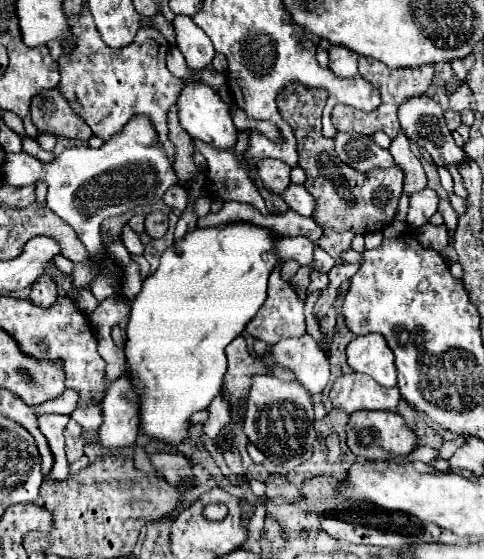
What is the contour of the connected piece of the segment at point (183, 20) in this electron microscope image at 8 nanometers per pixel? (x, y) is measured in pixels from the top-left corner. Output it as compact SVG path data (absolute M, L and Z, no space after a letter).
M174 15L172 25L176 31L176 47L186 57L188 67L204 69L214 57L214 47L208 35L196 27L188 15Z

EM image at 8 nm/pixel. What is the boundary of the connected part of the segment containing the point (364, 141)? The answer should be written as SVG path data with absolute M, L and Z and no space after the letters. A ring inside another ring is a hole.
M338 131L334 137L334 149L336 149L336 155L346 165L354 167L360 173L366 173L376 167L396 165L390 151L378 147L368 135L356 135L352 131L350 133Z

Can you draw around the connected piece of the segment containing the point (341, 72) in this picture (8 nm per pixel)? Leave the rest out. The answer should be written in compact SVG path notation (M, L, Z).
M330 47L330 69L338 77L356 77L358 75L358 55L346 47Z

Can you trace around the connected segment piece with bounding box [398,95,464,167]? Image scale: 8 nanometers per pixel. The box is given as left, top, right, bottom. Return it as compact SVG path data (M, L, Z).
M422 95L422 97L416 97L416 99L406 99L402 105L400 105L400 111L398 111L398 119L400 119L400 125L402 125L402 131L408 135L410 141L414 141L416 145L424 147L436 165L444 167L446 165L458 165L462 159L464 159L464 151L454 143L452 139L452 133L450 129L446 127L446 121L444 121L444 111L440 107L438 101L434 101L432 97L428 95Z

